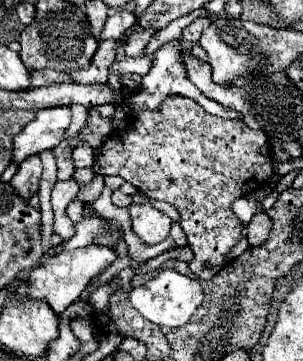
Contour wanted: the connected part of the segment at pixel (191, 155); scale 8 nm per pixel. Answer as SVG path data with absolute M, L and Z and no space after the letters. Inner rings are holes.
M171 95L171 97L167 97L167 99L163 101L163 105L161 105L159 111L139 111L139 113L131 119L131 123L135 125L131 131L127 131L127 133L125 133L125 131L113 133L111 141L105 145L103 155L99 157L101 173L103 173L103 175L121 175L127 183L131 183L133 187L137 187L137 189L139 189L143 195L147 195L149 199L157 199L157 201L167 201L167 203L171 203L171 205L179 211L179 225L181 225L181 229L183 229L185 235L187 235L187 245L189 245L189 247L193 249L193 253L195 253L195 259L189 263L191 271L193 271L199 279L209 279L209 277L213 277L213 275L225 265L229 249L231 249L233 245L237 245L239 239L241 239L243 223L241 223L239 217L233 213L231 203L233 203L235 199L245 197L247 193L259 189L259 187L265 185L265 183L269 181L269 177L273 175L273 169L271 169L271 147L269 147L267 135L261 133L261 131L249 129L243 121L227 121L227 119L221 119L221 117L213 117L213 115L205 113L205 109L203 109L199 103L195 103L195 101L189 99L189 97L181 97L181 95ZM205 263L211 263L213 269L205 269Z

